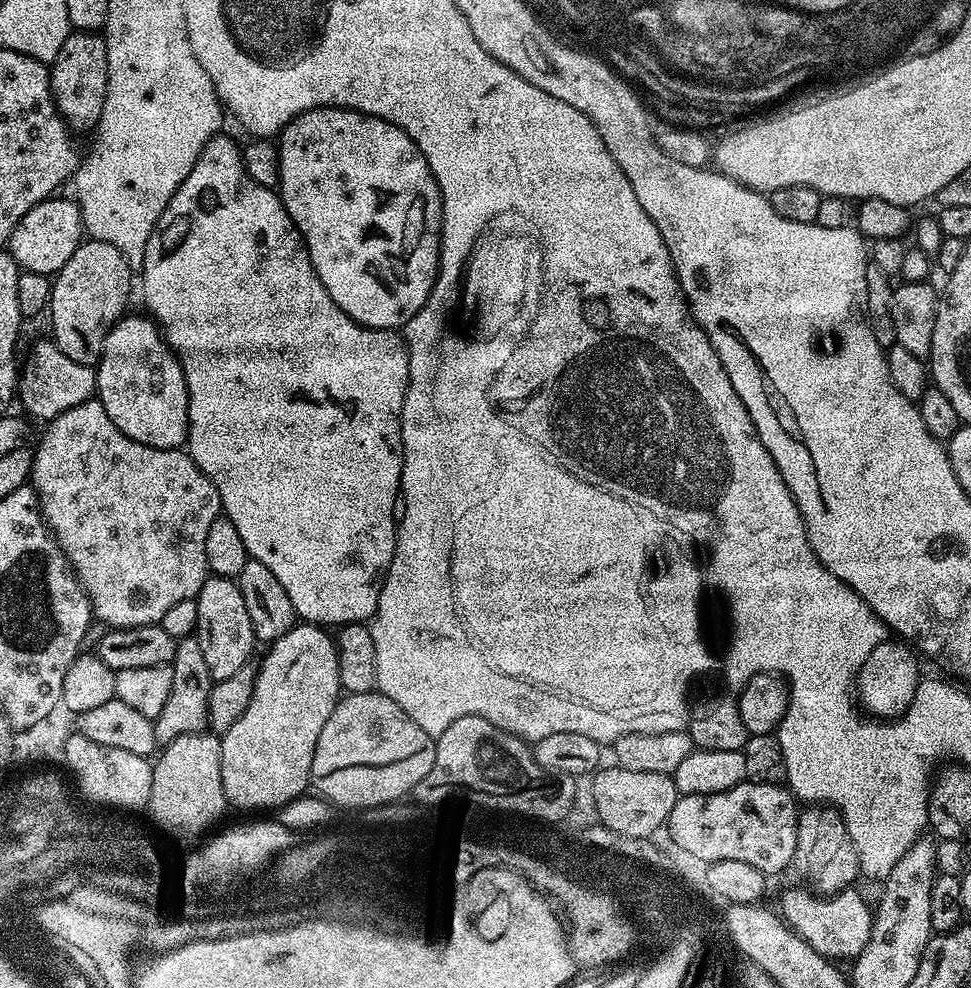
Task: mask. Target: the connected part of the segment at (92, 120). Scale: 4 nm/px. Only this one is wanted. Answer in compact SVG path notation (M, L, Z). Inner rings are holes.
M69 31L66 42L62 42L62 50L58 50L58 58L50 65L52 73L52 97L56 100L56 108L75 129L95 129L100 121L102 106L106 102L106 82L108 81L108 63L106 62L106 42L99 31Z

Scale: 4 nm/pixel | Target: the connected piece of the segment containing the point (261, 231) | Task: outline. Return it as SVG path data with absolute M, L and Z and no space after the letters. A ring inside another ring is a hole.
M217 134L213 136L204 145L204 150L198 158L194 170L190 172L186 182L182 182L182 186L178 186L178 190L174 194L174 198L170 198L162 218L158 218L156 229L150 234L150 242L146 242L146 254L144 255L142 279L144 279L144 300L148 303L149 308L147 308L147 311L160 325L168 343L179 353L178 359L184 371L186 386L188 387L188 439L186 441L186 451L188 457L198 466L198 470L202 470L202 474L206 474L206 478L210 478L210 482L214 482L214 486L218 490L223 515L227 516L230 522L234 522L249 557L262 562L262 566L266 566L266 570L270 570L270 574L274 574L274 578L278 578L278 582L282 582L286 594L290 594L290 602L301 621L321 626L333 626L332 624L343 626L368 622L375 617L380 591L384 585L384 579L388 577L388 567L394 558L394 550L396 549L398 497L400 496L400 479L402 478L402 462L404 461L400 415L402 414L402 406L408 389L408 350L404 346L399 331L390 328L367 328L365 324L360 324L354 318L350 318L350 314L346 314L346 310L342 310L342 306L338 306L338 302L334 302L334 298L330 298L326 286L322 286L322 282L310 262L310 254L306 250L304 239L300 237L300 231L294 226L290 214L286 214L284 203L281 202L279 195L273 189L254 182L254 178L250 178L250 174L246 174L241 145L239 143L236 145L230 137L224 135Z

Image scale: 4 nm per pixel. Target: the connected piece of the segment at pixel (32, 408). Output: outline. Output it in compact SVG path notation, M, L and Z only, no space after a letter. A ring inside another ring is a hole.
M51 338L33 342L18 372L18 404L20 400L21 406L25 408L23 411L29 417L37 416L41 422L47 422L70 410L70 406L78 406L95 396L96 370L93 365L79 364L66 358L66 354L58 350L55 340Z

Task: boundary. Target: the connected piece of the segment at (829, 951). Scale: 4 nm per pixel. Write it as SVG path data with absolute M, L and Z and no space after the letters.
M852 886L832 895L817 894L807 887L804 888L788 888L781 894L778 912L784 923L818 954L822 954L830 961L851 961L859 956L866 942L872 937L874 912L870 904L868 908L867 902Z

